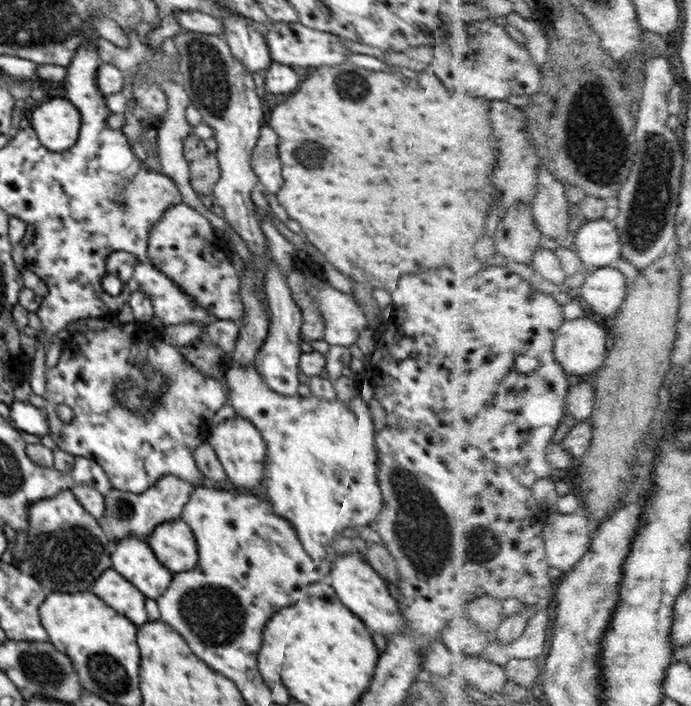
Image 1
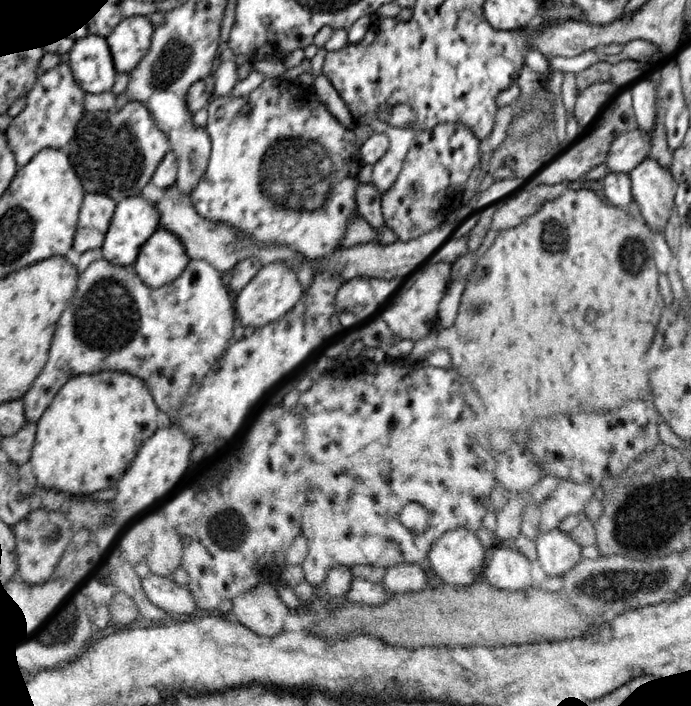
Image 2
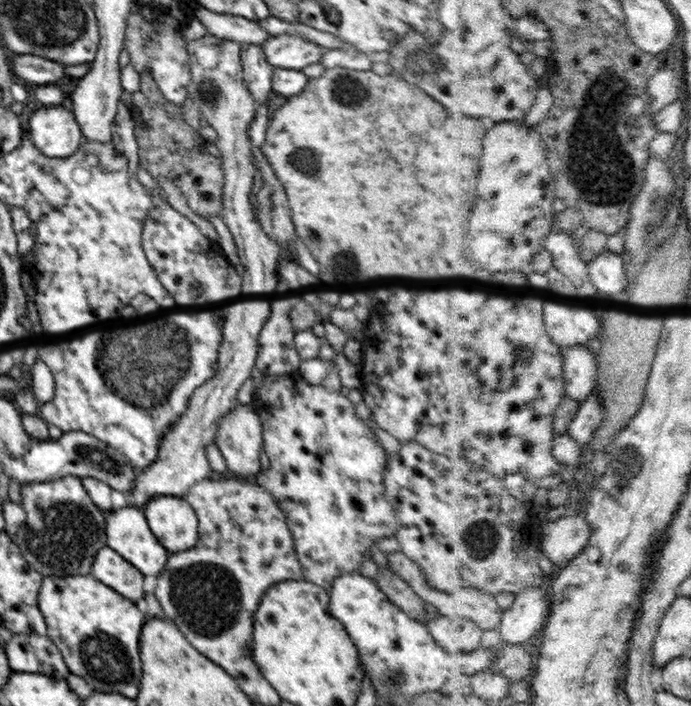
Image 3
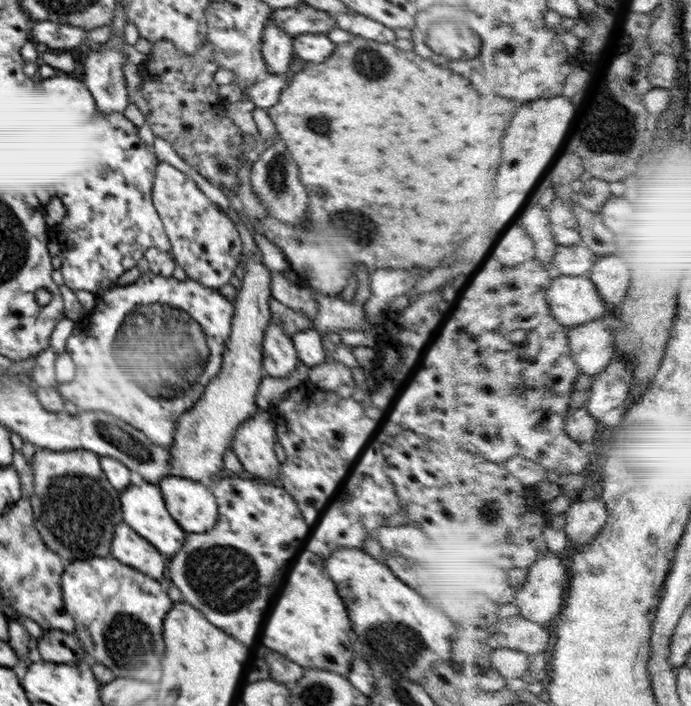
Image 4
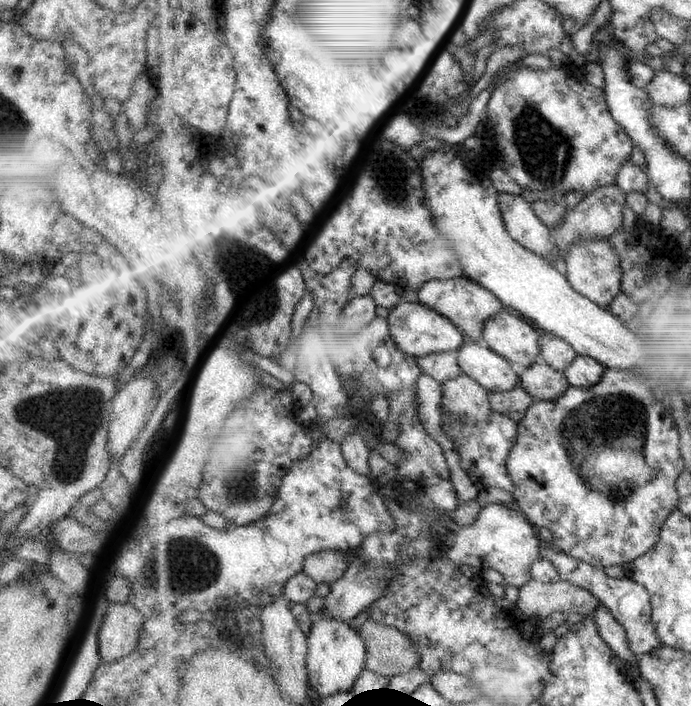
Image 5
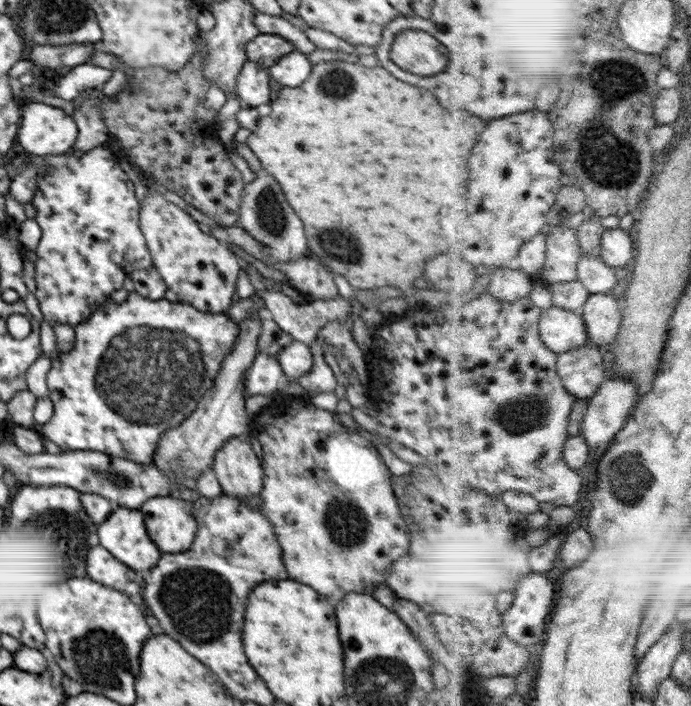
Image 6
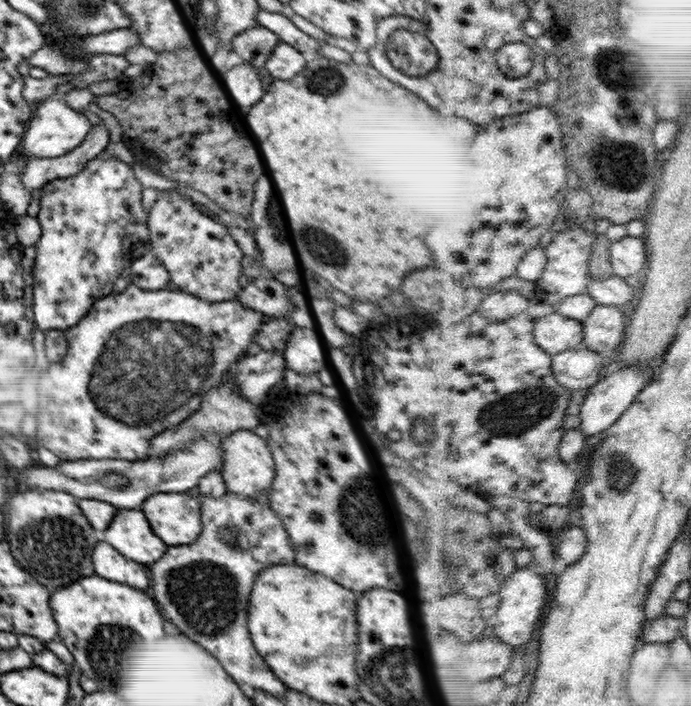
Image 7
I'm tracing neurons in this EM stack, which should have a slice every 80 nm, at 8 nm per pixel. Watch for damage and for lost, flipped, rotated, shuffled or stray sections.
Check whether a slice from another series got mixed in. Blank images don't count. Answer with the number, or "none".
5

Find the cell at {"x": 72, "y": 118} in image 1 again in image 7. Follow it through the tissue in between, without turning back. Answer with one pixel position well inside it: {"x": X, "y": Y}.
{"x": 54, "y": 132}

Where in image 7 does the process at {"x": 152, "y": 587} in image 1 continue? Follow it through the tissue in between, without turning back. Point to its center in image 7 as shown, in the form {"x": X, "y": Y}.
{"x": 130, "y": 534}

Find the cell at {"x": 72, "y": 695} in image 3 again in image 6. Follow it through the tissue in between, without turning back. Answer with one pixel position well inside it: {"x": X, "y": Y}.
{"x": 41, "y": 697}

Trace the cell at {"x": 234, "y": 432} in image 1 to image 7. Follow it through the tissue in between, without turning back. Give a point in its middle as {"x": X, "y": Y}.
{"x": 249, "y": 470}

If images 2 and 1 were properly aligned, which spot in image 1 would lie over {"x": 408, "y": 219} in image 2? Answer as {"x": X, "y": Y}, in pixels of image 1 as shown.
{"x": 219, "y": 296}

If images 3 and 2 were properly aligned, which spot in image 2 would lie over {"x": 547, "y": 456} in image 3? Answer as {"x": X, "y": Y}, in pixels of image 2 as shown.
{"x": 331, "y": 569}

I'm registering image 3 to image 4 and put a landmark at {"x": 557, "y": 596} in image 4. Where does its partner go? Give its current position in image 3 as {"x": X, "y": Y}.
{"x": 541, "y": 614}

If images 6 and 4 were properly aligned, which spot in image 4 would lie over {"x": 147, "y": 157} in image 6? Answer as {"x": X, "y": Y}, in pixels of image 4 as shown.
{"x": 161, "y": 131}

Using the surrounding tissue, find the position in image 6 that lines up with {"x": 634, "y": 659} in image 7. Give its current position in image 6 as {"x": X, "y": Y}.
{"x": 637, "y": 662}

